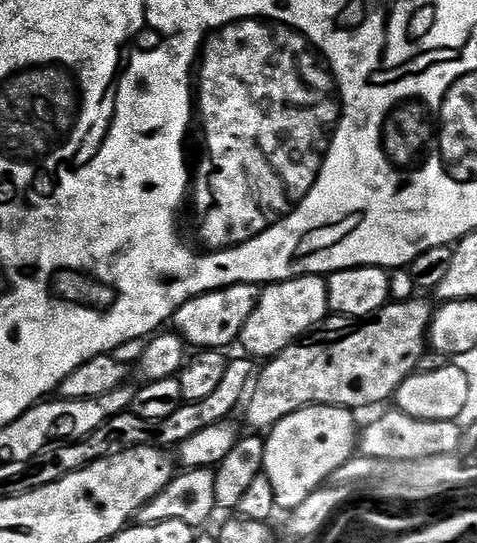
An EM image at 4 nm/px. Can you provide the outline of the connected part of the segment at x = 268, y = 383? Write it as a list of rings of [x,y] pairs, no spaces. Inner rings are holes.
[[[412,299],[388,303],[368,317],[328,316],[307,336],[285,347],[285,351],[264,364],[267,365],[264,369],[262,366],[258,370],[245,401],[247,421],[255,428],[252,430],[269,431],[285,415],[293,415],[293,411],[304,409],[307,405],[336,405],[342,409],[360,411],[370,405],[379,405],[382,401],[390,402],[404,379],[416,372],[418,360],[428,348],[427,330],[431,328],[432,312],[433,305],[429,302]]]

